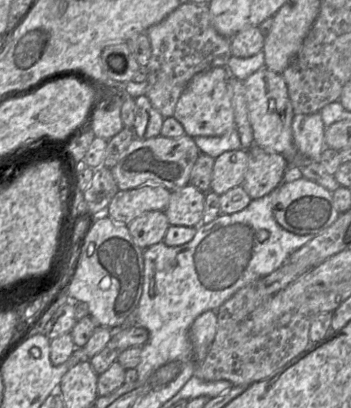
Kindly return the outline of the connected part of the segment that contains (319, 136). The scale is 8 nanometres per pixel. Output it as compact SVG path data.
M320 112L295 114L292 121L293 142L300 153L319 162L326 147L324 141L325 125Z

